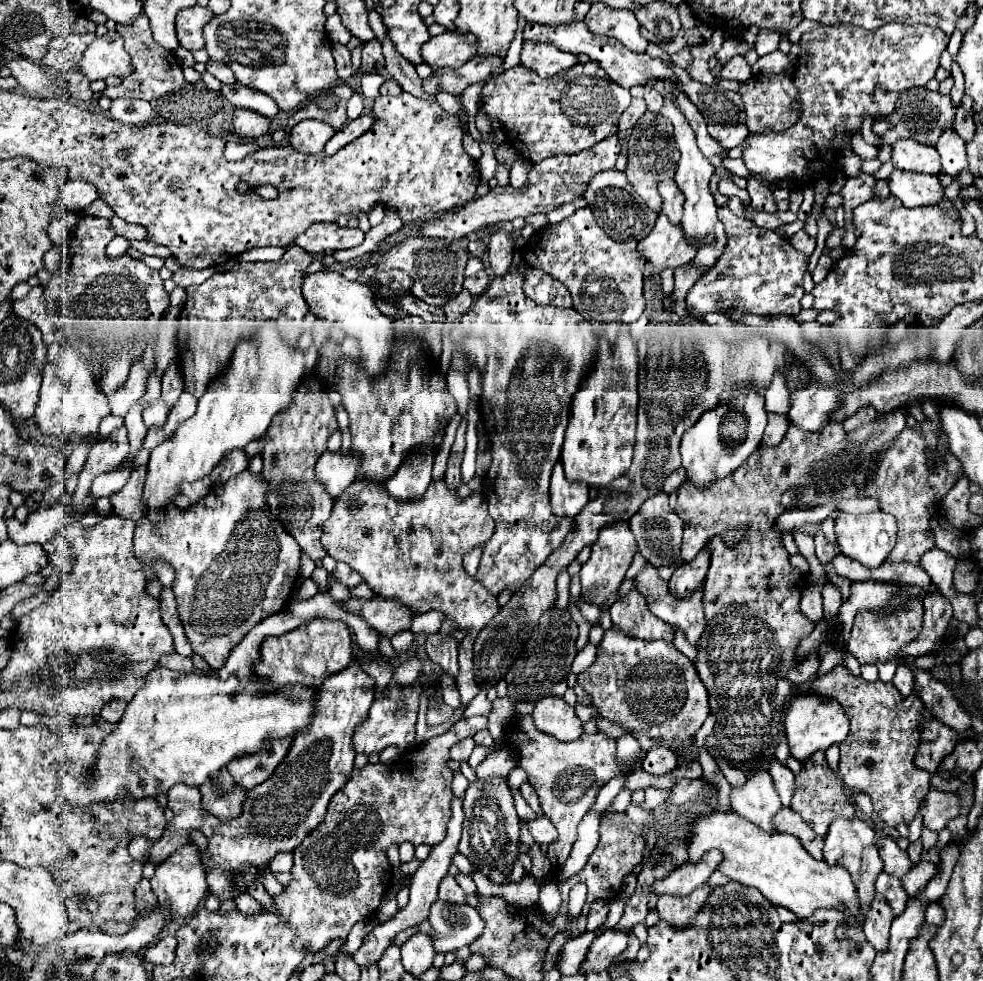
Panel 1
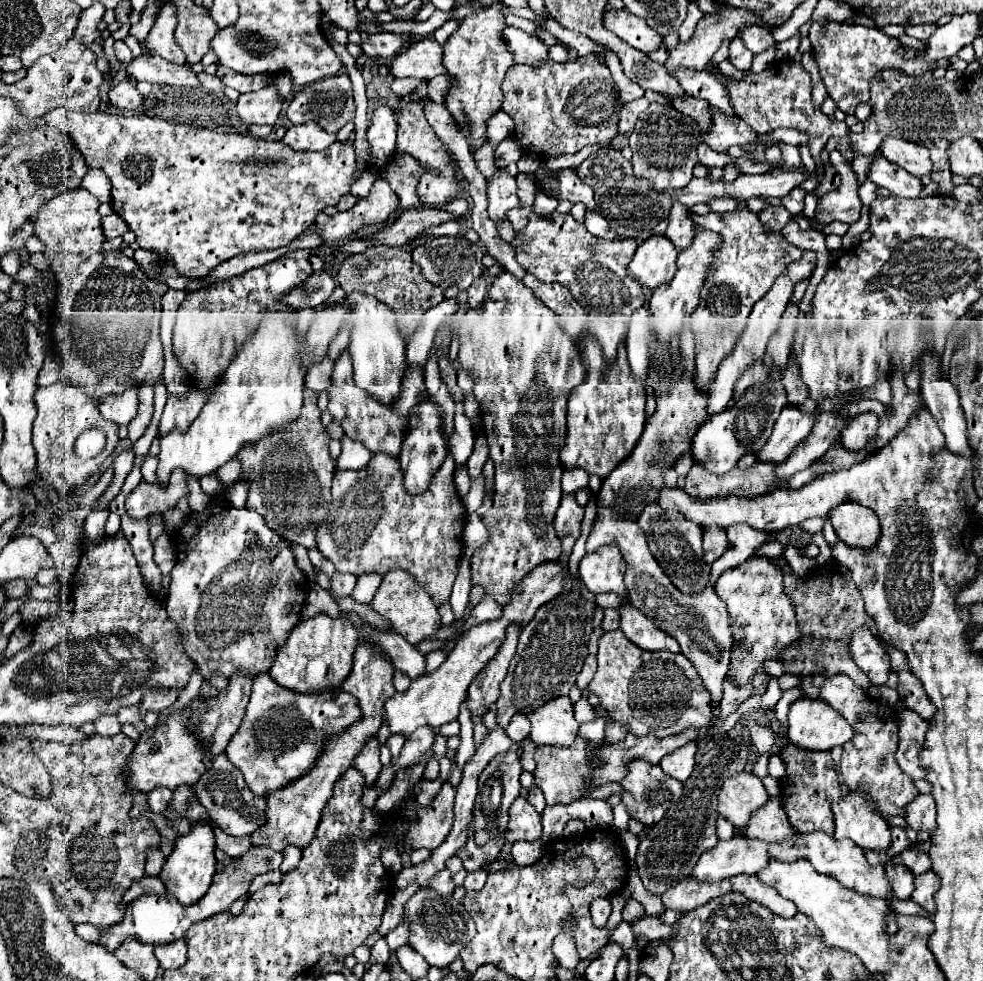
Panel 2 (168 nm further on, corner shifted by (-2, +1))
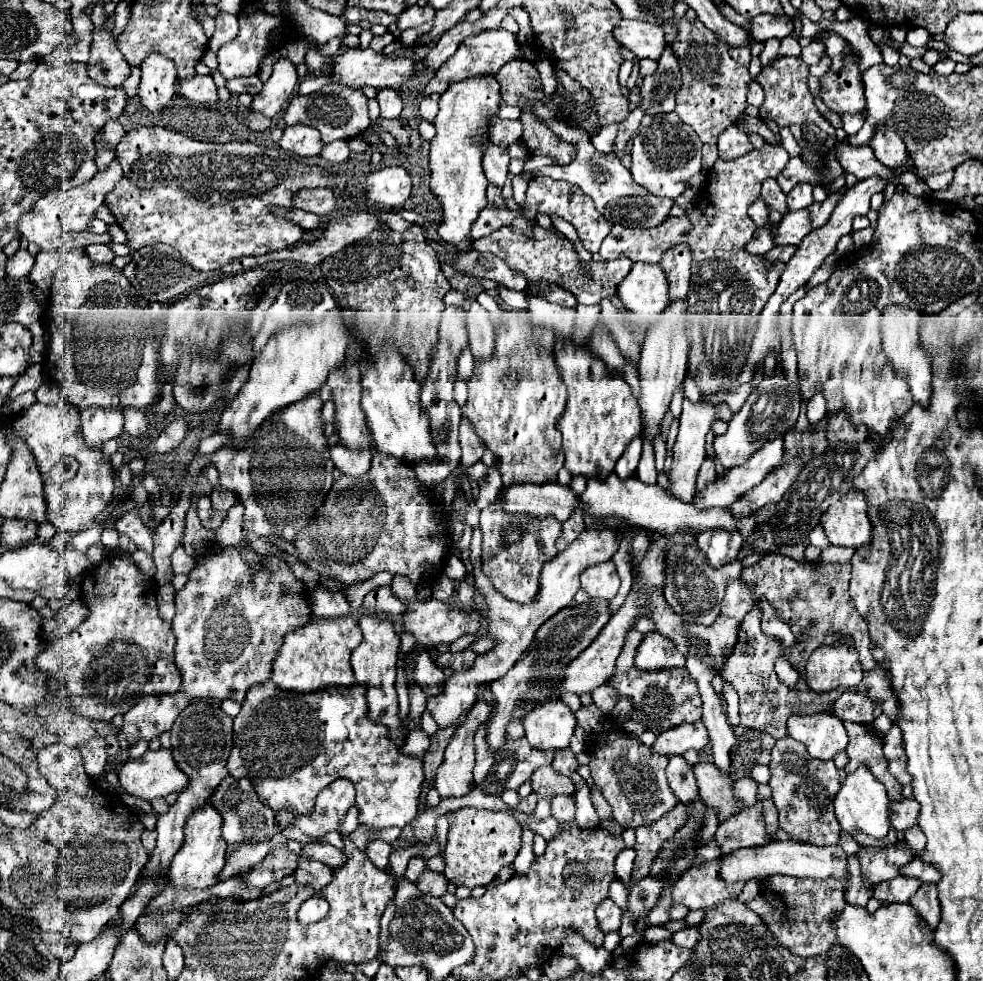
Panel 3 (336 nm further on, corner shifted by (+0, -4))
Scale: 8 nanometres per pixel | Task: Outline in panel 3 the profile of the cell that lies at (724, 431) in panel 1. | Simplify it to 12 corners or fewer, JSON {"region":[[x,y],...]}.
{"region":[[784,374],[752,390],[714,440],[726,470],[796,424],[802,396]]}

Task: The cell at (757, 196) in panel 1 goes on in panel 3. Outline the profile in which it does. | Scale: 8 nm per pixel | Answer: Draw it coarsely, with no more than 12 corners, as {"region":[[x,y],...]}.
{"region":[[760,228],[744,246],[748,254],[764,256],[772,246],[772,230]]}

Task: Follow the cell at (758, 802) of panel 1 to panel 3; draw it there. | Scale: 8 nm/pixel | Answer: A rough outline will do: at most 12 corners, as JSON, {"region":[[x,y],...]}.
{"region":[[710,762],[692,766],[704,804],[720,822],[740,812],[732,796],[734,778]]}

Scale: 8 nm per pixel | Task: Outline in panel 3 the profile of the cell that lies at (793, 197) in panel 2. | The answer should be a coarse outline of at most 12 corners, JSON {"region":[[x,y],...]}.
{"region":[[798,184],[788,192],[788,210],[808,208],[814,184]]}

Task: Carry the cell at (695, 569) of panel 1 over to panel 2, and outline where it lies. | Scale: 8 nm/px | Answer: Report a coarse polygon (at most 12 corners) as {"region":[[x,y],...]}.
{"region":[[706,527],[702,545],[706,563],[714,563],[728,545],[724,529]]}

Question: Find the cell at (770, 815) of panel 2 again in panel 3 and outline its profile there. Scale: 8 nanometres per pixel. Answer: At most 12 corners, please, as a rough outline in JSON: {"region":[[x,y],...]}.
{"region":[[760,806],[718,826],[722,854],[768,844]]}

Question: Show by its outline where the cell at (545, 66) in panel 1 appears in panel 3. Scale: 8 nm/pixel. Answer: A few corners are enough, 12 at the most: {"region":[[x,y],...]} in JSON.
{"region":[[512,32],[468,36],[440,66],[424,96],[448,80],[496,74],[516,54]]}

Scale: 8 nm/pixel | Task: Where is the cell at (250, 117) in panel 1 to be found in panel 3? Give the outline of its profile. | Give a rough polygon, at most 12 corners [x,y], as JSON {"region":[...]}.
{"region":[[288,56],[254,96],[252,110],[274,118],[298,84]]}

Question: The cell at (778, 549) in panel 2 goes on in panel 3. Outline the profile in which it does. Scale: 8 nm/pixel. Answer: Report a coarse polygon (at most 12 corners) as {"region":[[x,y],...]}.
{"region":[[670,544],[664,598],[690,624],[714,624],[728,580],[700,548]]}

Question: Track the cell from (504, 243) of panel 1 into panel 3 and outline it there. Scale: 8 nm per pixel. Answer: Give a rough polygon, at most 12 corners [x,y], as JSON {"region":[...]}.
{"region":[[484,140],[482,166],[490,182],[502,186],[510,154]]}

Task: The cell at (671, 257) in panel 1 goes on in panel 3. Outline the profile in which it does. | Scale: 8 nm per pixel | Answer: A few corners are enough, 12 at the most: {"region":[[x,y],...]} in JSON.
{"region":[[660,264],[632,266],[616,294],[624,310],[656,316],[668,304]]}

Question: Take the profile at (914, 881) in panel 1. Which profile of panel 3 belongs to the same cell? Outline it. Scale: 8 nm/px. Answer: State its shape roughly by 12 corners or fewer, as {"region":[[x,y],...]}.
{"region":[[922,884],[910,898],[910,906],[936,928],[940,920],[938,890]]}

